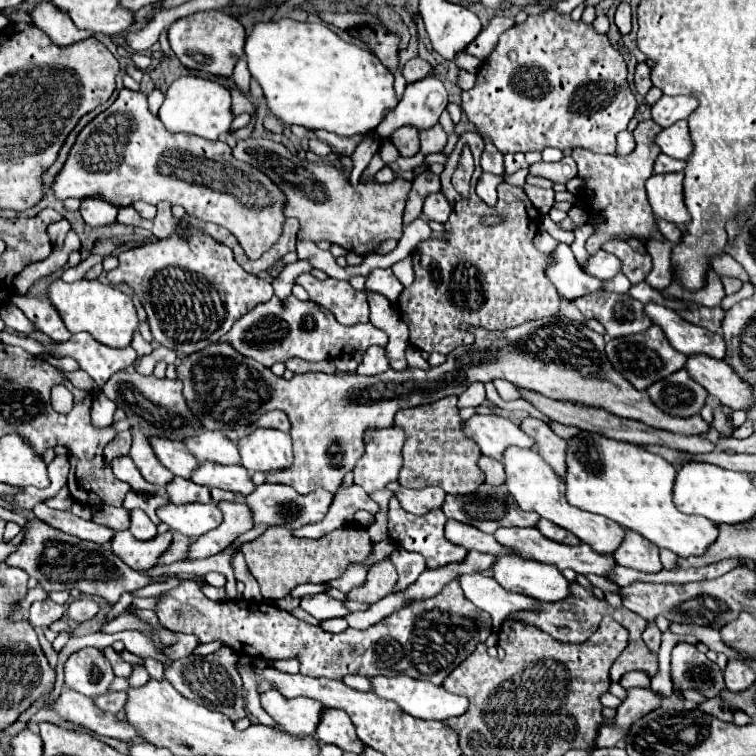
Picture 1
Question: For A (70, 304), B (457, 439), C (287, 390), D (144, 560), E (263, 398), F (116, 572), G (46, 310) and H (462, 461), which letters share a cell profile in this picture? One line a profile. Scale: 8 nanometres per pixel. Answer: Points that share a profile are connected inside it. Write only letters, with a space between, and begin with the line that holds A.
A
B H
C E
D
F
G

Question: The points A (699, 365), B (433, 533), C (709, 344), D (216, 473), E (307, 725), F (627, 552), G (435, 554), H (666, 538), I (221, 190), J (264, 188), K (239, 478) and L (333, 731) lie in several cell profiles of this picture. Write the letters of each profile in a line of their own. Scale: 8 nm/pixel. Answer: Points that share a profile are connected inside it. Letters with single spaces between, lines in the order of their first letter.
A
B G
C
D K
E
F
H
I J
L

